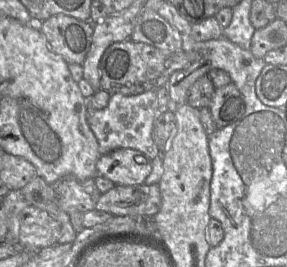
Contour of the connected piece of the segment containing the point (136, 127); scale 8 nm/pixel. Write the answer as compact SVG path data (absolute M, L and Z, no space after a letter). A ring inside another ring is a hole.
M153 89L137 95L112 94L106 108L98 110L88 107L86 118L102 155L116 149L131 148L141 151L152 161L162 155L152 138L157 114L157 89Z

